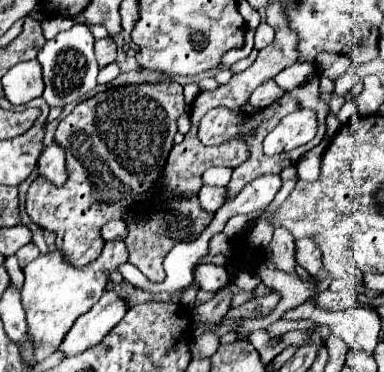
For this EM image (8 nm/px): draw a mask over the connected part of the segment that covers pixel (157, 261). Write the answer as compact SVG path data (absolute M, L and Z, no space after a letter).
M165 80L161 84L139 84L139 86L119 86L109 88L105 92L95 94L89 100L83 100L73 108L69 116L65 116L55 132L55 142L65 148L66 164L69 180L65 186L55 188L46 178L38 176L29 186L27 192L27 214L31 220L43 228L51 230L57 236L57 248L65 252L65 256L75 264L83 266L95 260L105 240L101 238L101 226L109 220L127 220L131 224L131 262L135 258L135 266L151 280L151 282L163 282L165 270L163 260L167 252L177 242L189 242L199 238L199 234L207 228L207 224L213 220L213 214L207 214L197 196L191 194L189 198L165 198L163 210L149 208L141 204L141 200L149 192L161 190L161 170L165 168L165 158L169 156L169 150L173 148L173 136L177 132L177 118L185 112L183 102L183 86L173 80Z

